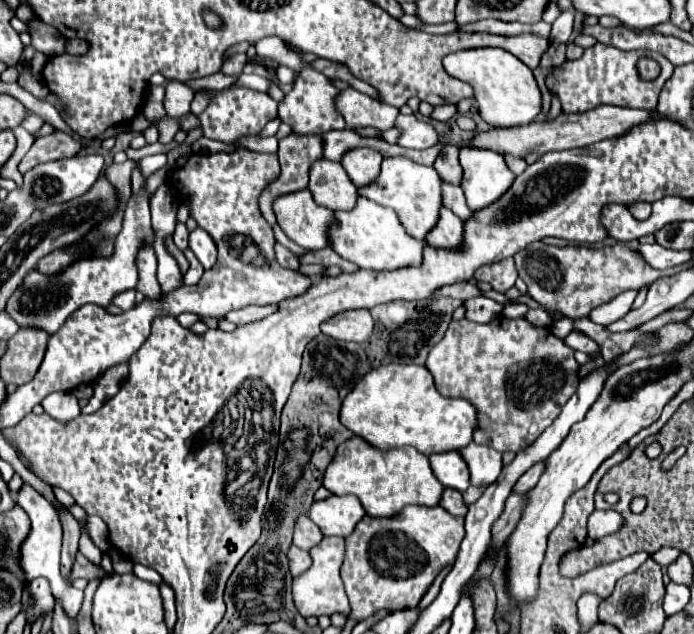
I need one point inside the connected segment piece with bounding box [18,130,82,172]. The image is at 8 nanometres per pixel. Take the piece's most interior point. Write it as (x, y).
(58, 145)

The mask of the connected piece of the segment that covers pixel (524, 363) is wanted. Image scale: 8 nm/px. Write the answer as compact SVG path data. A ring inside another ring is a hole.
M468 318L452 320L444 338L430 350L426 368L432 372L436 388L448 398L468 398L478 410L478 426L474 430L474 442L492 446L498 452L520 452L556 420L562 406L578 388L580 364L574 358L574 350L550 328L530 324L526 318L496 318L488 324L470 322Z

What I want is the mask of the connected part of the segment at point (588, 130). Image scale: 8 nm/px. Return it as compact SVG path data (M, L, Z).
M596 106L584 114L560 112L554 120L538 120L520 128L490 128L486 132L476 132L474 140L468 146L488 148L488 150L494 150L500 154L512 154L518 158L524 158L530 152L536 152L542 156L546 152L580 148L580 146L588 146L588 144L612 138L612 136L620 136L628 132L632 126L646 122L650 116L652 114L648 110L634 110L634 108L622 108L622 106Z

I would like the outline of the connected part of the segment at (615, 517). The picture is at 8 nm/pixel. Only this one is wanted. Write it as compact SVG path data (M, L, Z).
M594 510L588 520L588 536L592 540L598 540L602 536L614 534L614 530L620 530L624 526L624 518L616 510Z

